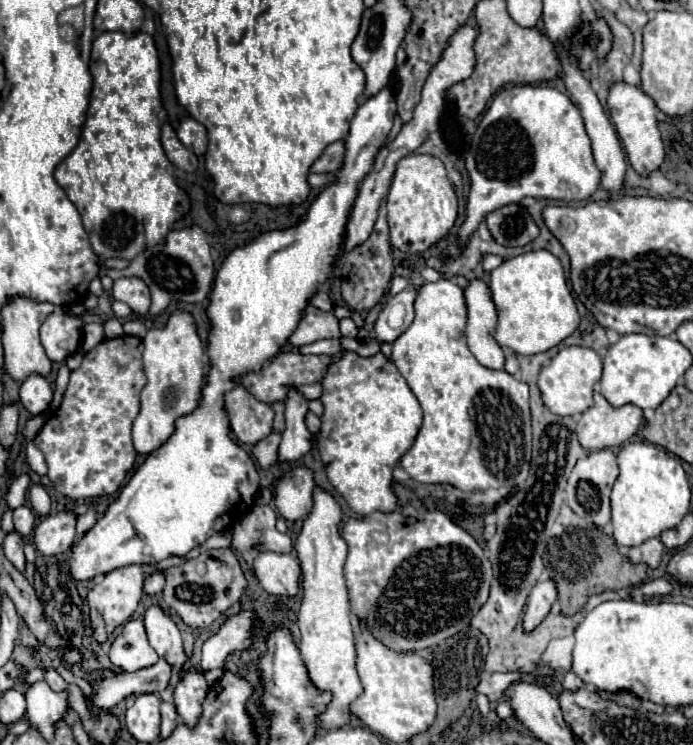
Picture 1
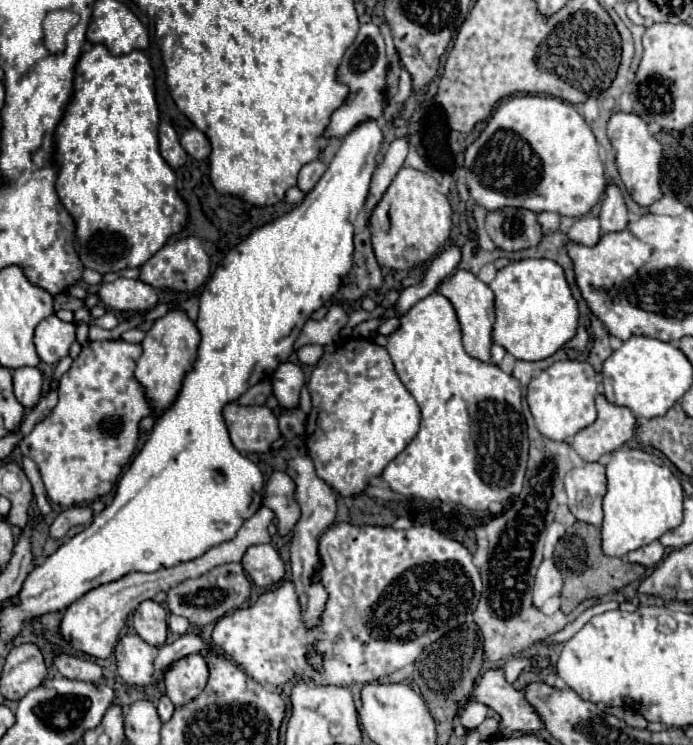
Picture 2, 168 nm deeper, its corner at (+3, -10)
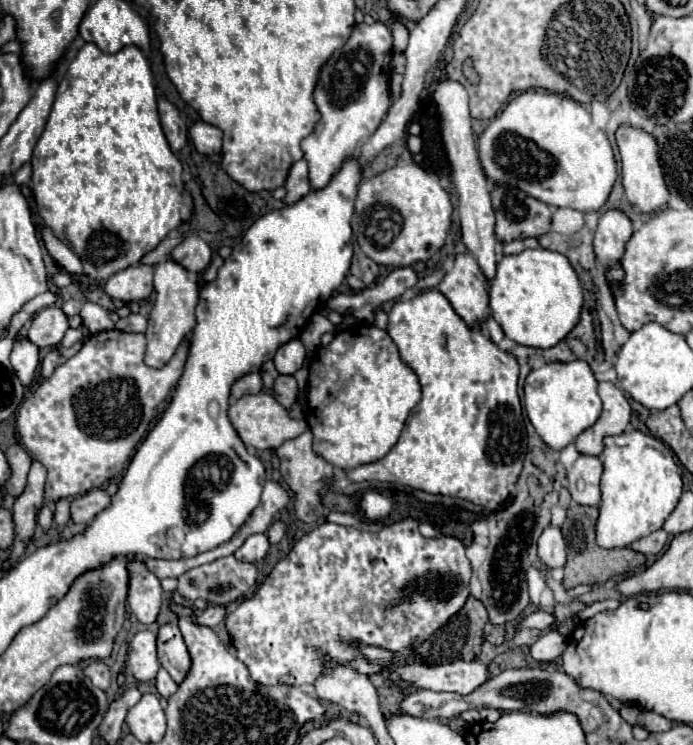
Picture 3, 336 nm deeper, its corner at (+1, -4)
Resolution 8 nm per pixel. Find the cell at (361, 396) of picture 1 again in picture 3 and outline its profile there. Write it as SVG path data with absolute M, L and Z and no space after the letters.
M356 324L334 336L328 346L318 348L308 378L308 424L314 434L314 450L336 468L356 468L380 460L398 442L406 416L420 400L420 382L414 370L402 362L398 346L386 330L374 324Z

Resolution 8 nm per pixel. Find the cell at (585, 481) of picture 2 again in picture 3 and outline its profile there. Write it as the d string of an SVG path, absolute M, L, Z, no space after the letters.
M580 454L572 470L568 472L568 490L572 494L572 500L582 506L598 506L600 476L602 476L602 462L596 456Z

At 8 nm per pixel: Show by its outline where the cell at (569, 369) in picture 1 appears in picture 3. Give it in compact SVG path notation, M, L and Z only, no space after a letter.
M574 360L566 364L552 362L528 374L524 382L526 414L546 446L550 446L552 450L562 450L564 446L574 442L580 432L584 432L598 420L602 412L602 402L596 386L598 382L584 360Z

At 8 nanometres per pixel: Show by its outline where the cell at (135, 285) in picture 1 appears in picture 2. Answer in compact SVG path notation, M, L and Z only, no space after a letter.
M128 278L102 284L98 296L106 306L118 312L148 312L158 302L158 294L152 290L152 286Z

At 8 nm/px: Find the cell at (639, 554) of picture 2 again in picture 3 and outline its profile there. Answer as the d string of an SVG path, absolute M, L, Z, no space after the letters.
M660 528L660 530L656 530L656 532L652 532L652 534L644 536L644 538L638 538L630 546L632 546L632 550L642 552L644 556L658 556L662 552L664 544L666 544L666 538L668 538L668 534Z

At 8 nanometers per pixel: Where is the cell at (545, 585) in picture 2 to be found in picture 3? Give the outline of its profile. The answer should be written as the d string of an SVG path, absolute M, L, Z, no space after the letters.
M556 526L544 528L538 540L538 556L552 570L566 564L566 542L562 538L560 528Z

